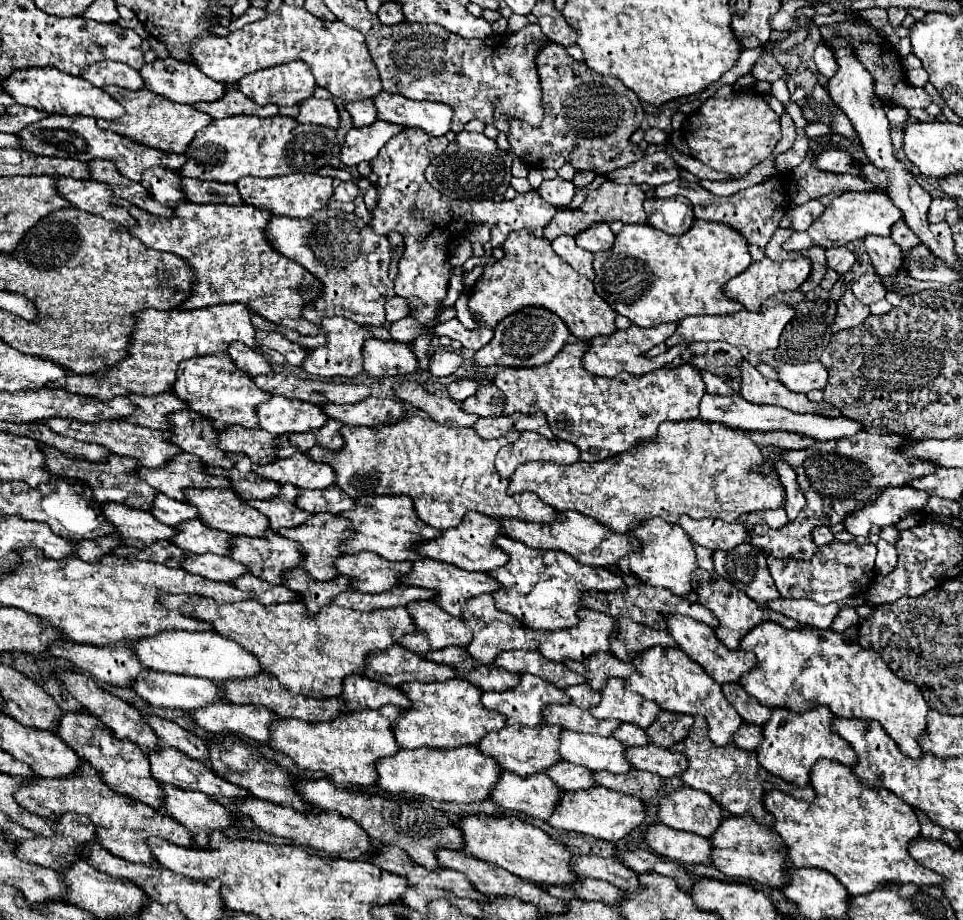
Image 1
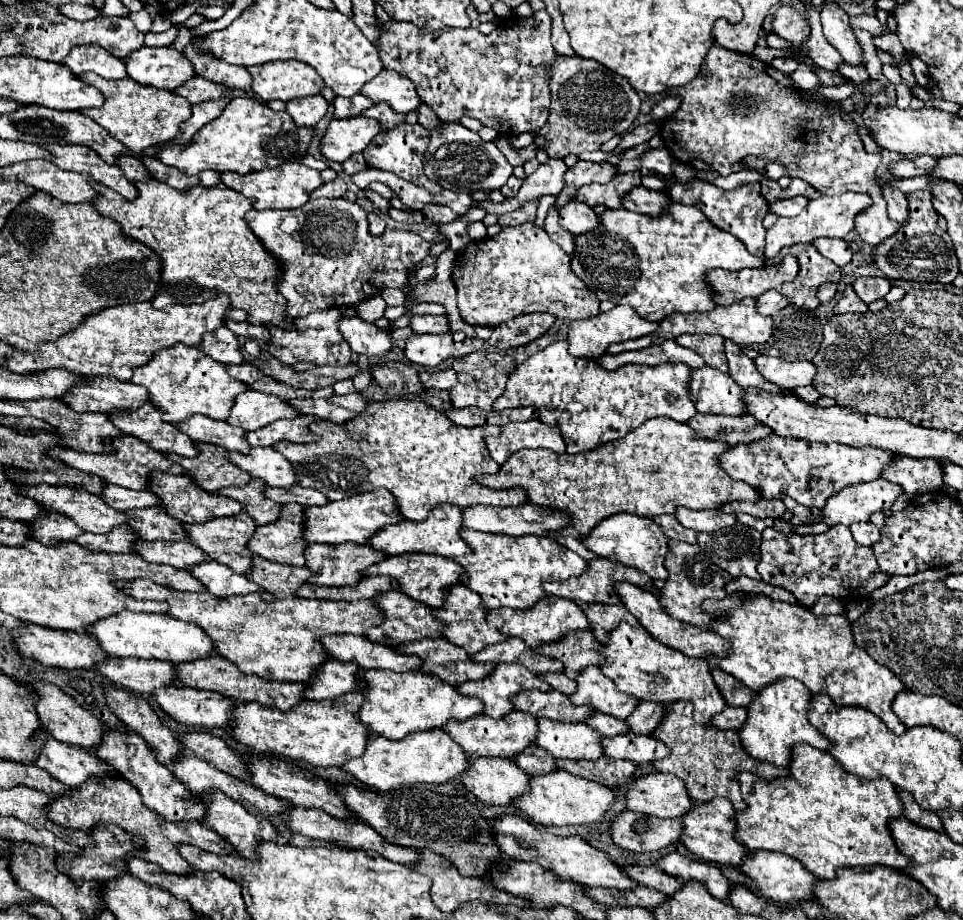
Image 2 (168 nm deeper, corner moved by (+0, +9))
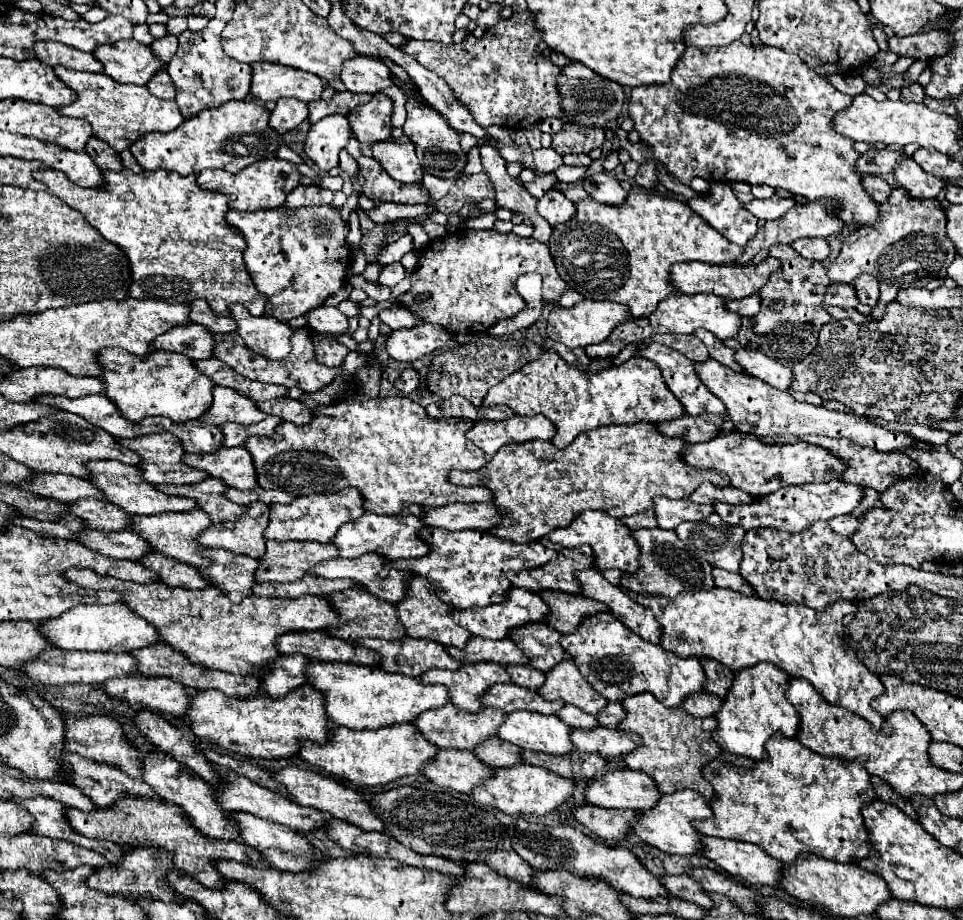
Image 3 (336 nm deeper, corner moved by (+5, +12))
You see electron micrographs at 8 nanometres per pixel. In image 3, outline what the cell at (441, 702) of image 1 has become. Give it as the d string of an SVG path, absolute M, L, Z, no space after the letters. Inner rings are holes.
M313 660L307 664L305 680L323 694L329 724L353 730L377 730L397 722L413 722L417 714L449 702L449 694L443 686L421 686L421 682L415 678L405 678L403 674L385 674L385 670L377 670L377 666Z

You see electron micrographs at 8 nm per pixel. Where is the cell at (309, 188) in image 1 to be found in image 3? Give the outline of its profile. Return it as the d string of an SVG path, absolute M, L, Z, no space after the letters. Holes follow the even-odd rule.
M269 158L269 160L261 160L237 174L229 174L223 170L203 170L197 176L197 184L203 190L213 190L213 192L221 192L225 196L231 196L231 210L261 210L261 208L279 208L283 206L289 190L299 186L299 172L297 166L279 158Z

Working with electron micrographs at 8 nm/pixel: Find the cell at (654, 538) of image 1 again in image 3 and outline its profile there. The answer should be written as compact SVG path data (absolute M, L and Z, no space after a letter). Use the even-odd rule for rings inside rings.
M583 512L577 518L573 518L573 522L569 526L553 530L549 534L549 540L555 542L555 544L561 544L565 548L575 548L575 546L581 546L581 544L589 544L593 548L593 558L595 558L593 568L597 568L597 570L617 568L621 572L635 572L637 566L639 566L637 564L639 550L637 550L637 542L633 542L631 530L609 514Z

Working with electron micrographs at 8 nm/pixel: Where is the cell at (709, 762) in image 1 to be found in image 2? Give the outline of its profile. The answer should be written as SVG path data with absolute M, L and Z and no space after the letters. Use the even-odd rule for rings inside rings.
M678 701L668 705L670 715L662 721L662 725L652 733L656 739L666 743L672 753L662 761L654 761L656 769L662 773L674 773L686 783L690 797L698 803L712 801L714 797L726 797L734 803L736 811L744 811L746 803L740 795L740 783L736 779L738 771L756 769L756 759L752 759L742 747L738 731L722 731L718 727L698 725L692 717L692 705L686 701Z

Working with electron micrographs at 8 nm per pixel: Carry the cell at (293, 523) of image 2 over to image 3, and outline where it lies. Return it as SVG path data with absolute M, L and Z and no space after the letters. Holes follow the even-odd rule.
M253 502L247 506L247 512L233 520L233 522L219 522L219 524L211 524L205 532L199 534L197 544L205 546L205 548L223 548L235 554L243 554L243 556L251 556L251 558L261 558L261 550L265 550L265 540L261 538L261 532L267 526L267 516L269 516L269 506L263 502Z

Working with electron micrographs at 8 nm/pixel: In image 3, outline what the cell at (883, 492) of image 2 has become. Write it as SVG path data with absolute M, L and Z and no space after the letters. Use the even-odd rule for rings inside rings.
M841 480L833 482L821 482L821 484L805 484L805 486L785 486L779 488L773 494L767 494L763 498L755 498L749 504L721 504L713 502L713 510L721 516L721 520L729 526L741 526L743 530L751 528L775 528L775 530L787 530L787 532L801 532L809 528L817 520L829 520L841 514L849 514L855 510L863 496L861 486L849 486Z

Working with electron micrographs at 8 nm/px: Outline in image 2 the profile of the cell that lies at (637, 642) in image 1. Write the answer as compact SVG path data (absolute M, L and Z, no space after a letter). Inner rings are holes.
M578 603L578 605L582 605L582 611L590 617L590 625L594 625L594 635L596 635L596 639L600 643L606 641L606 637L624 619L632 627L642 629L642 625L638 623L638 619L632 617L632 613L628 609L624 609L622 605L602 605L602 603Z

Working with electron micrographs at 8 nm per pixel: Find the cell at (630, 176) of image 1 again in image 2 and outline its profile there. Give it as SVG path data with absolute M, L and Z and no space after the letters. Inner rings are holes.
M578 161L574 167L566 173L566 185L588 185L588 183L606 183L612 181L618 175L616 167L610 163L590 163L590 161Z

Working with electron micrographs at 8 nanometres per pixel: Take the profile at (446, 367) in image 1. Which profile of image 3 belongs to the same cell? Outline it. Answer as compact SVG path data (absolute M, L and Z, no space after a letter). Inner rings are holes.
M419 324L407 330L393 330L385 342L385 348L393 360L413 362L423 358L451 340L447 330L433 324Z

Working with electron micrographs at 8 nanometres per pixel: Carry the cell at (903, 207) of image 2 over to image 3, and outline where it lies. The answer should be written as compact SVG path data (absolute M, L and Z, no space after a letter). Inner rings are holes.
M863 176L863 184L865 184L869 196L873 196L873 200L877 204L885 202L889 198L889 194L891 194L891 186L879 176Z

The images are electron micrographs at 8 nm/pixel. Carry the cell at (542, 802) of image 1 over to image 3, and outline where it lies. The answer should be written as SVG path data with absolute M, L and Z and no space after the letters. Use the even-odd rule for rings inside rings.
M439 750L421 770L429 782L463 794L469 794L477 782L483 782L493 772L493 768L487 768L475 754L465 750Z

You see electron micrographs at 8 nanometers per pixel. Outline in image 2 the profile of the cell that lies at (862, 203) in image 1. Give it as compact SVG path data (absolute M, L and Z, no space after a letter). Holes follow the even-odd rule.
M842 193L842 195L820 195L818 199L812 199L806 209L796 217L780 217L774 227L766 233L766 257L774 259L780 249L792 247L796 243L812 243L818 237L844 238L854 229L854 217L868 209L872 205L872 197L868 193Z

